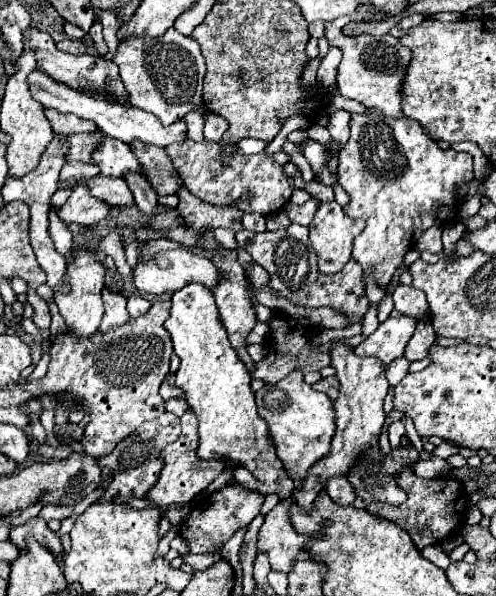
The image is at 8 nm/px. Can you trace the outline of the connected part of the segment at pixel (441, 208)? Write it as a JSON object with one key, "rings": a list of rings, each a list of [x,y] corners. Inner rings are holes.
{"rings":[[[368,110],[366,114],[352,114],[350,120],[350,140],[340,152],[338,182],[350,196],[350,202],[344,206],[344,212],[350,218],[362,218],[366,228],[354,240],[352,258],[362,266],[364,282],[368,276],[382,288],[388,290],[394,272],[404,262],[404,254],[414,248],[416,240],[432,226],[442,226],[446,220],[454,220],[460,200],[458,190],[468,180],[474,180],[472,156],[468,152],[456,152],[452,148],[442,150],[418,124],[410,118],[392,120],[382,116],[378,110]]]}

